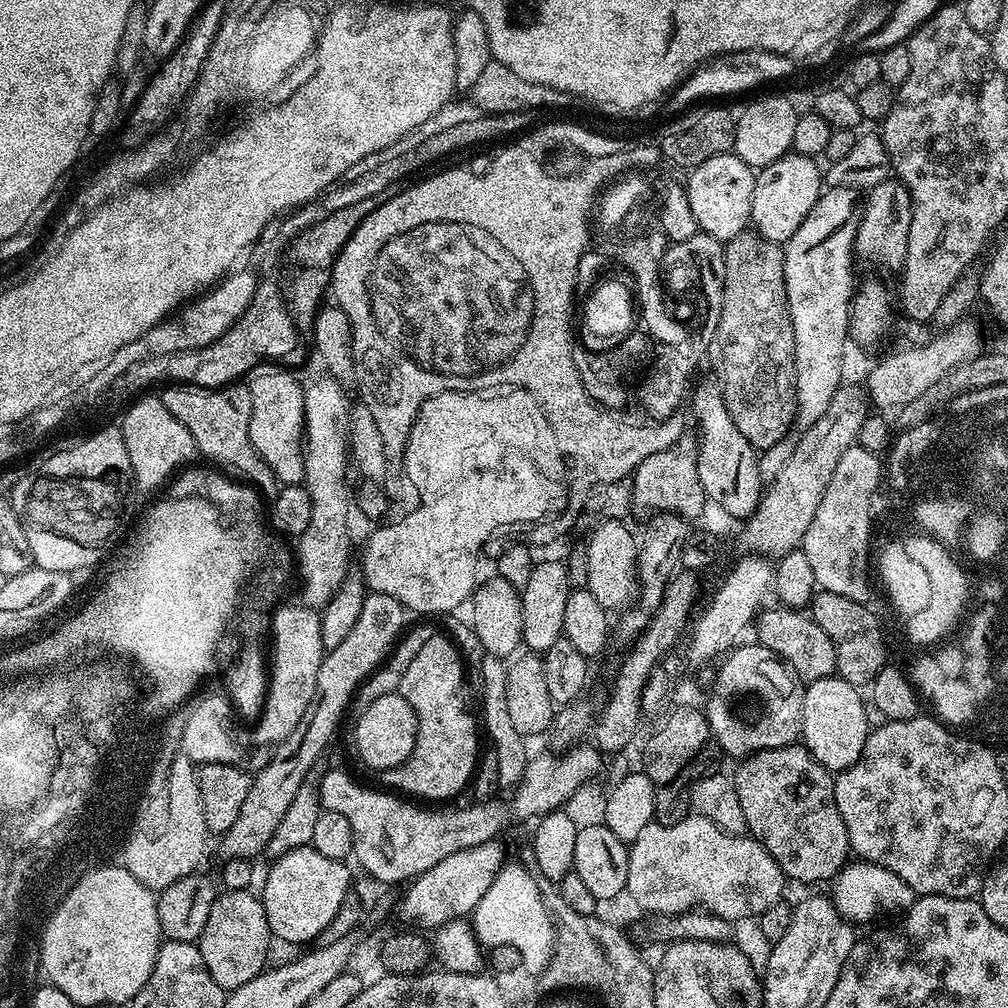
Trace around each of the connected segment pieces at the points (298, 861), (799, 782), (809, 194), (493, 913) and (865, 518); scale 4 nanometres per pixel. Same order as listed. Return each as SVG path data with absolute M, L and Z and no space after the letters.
M311 846L295 848L271 861L272 869L264 880L262 899L268 926L273 937L288 944L315 941L320 931L330 924L339 908L349 899L348 864L326 858Z
M800 742L755 752L753 756L741 759L739 764L740 770L734 774L734 783L752 839L772 855L789 881L820 884L823 880L828 882L835 878L849 863L850 849L846 822L842 822L842 814L838 814L838 802L834 798L836 781L833 773L823 768Z
M789 154L756 172L750 224L762 238L781 246L787 244L806 214L814 210L822 191L822 168L816 164L819 163L811 156Z
M508 862L490 882L490 890L482 894L482 902L472 911L472 931L481 945L497 948L515 946L520 963L530 973L541 973L555 952L555 930L552 917L543 905L542 895L535 886L534 878L520 862Z
M859 446L846 449L834 466L830 486L818 502L814 522L806 530L802 550L814 569L814 578L823 591L842 594L842 598L867 601L868 539L874 536L874 501L880 490L881 457Z

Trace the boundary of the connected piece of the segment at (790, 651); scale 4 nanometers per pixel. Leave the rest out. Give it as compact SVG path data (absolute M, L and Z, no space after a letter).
M783 606L775 607L765 607L755 617L754 631L756 630L755 639L758 643L780 657L805 685L833 675L836 671L834 642L830 642L830 638L826 638L822 626L818 626L818 622L814 622L807 611Z

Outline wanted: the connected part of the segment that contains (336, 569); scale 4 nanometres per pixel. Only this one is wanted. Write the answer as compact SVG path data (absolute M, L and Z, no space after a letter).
M325 378L326 380L316 380L312 385L307 385L304 388L304 487L308 489L312 505L310 506L310 526L306 526L306 530L302 530L300 536L295 537L294 544L294 564L298 569L298 576L304 579L304 592L302 596L303 603L310 608L317 610L323 609L332 601L332 596L340 589L344 579L349 576L350 568L348 568L348 559L352 556L352 536L354 537L354 528L350 523L348 524L348 460L350 461L350 440L348 432L348 396L343 392L341 381L333 378Z

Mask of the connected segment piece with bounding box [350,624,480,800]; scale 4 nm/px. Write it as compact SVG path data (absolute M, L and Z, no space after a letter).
M428 624L411 628L397 639L383 664L357 688L350 708L356 714L365 712L370 710L373 702L378 702L378 698L386 698L386 694L398 689L398 695L410 702L416 715L416 741L406 762L383 773L385 782L389 784L385 785L409 797L448 800L464 787L469 787L477 770L476 751L480 748L480 740L476 737L478 720L468 713L468 704L464 701L464 664L460 661L459 650L446 637L432 636L432 628Z

